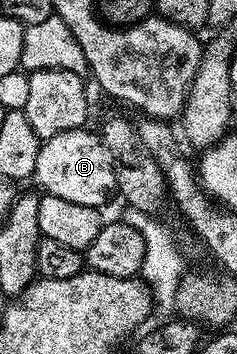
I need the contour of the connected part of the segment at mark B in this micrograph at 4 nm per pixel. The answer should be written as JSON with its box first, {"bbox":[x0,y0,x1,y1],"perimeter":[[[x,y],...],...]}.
{"bbox":[35,128,115,207],"perimeter":[[[75,128],[52,135],[41,143],[35,166],[35,181],[47,195],[65,198],[92,207],[103,207],[106,198],[115,193],[112,161],[101,137],[88,128]]]}

